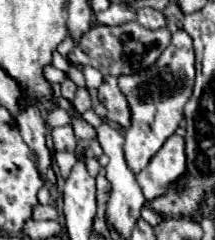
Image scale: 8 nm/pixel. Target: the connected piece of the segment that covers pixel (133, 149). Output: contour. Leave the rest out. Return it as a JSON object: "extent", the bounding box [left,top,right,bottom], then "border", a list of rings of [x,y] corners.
{"extent":[117,29,195,173],"border":[[[177,29],[173,33],[173,39],[169,47],[161,53],[161,57],[141,73],[131,73],[125,77],[117,77],[117,85],[121,93],[125,93],[125,99],[129,101],[131,109],[131,125],[125,131],[125,159],[133,173],[139,173],[151,157],[161,149],[167,137],[171,137],[177,129],[177,125],[183,119],[183,107],[185,101],[189,101],[189,93],[193,91],[195,81],[195,53],[193,53],[193,41],[183,31]]]}

